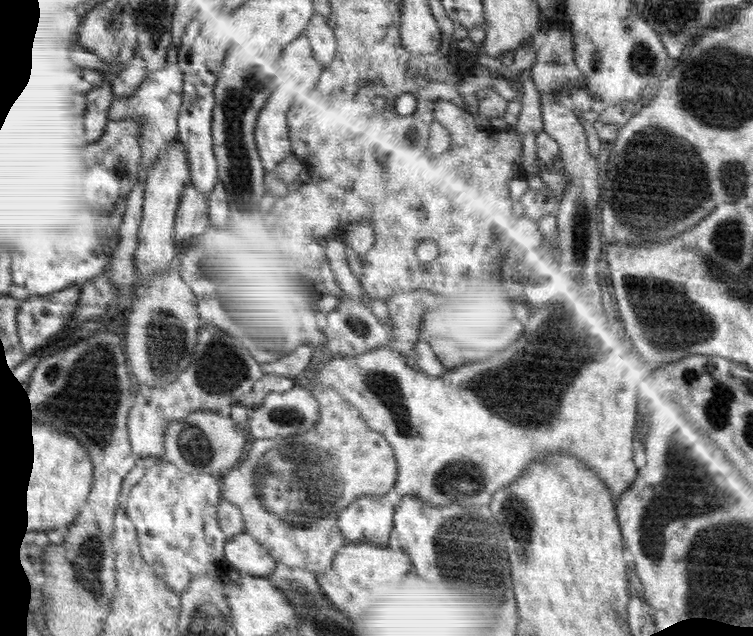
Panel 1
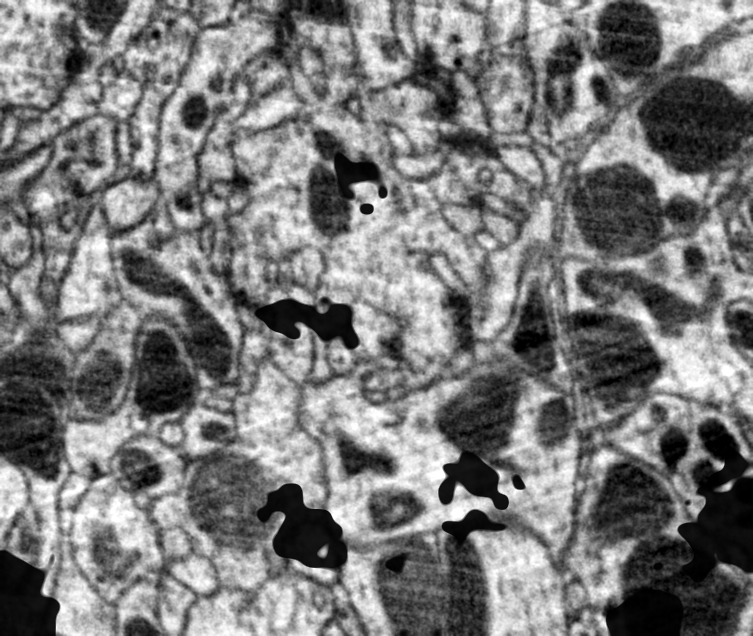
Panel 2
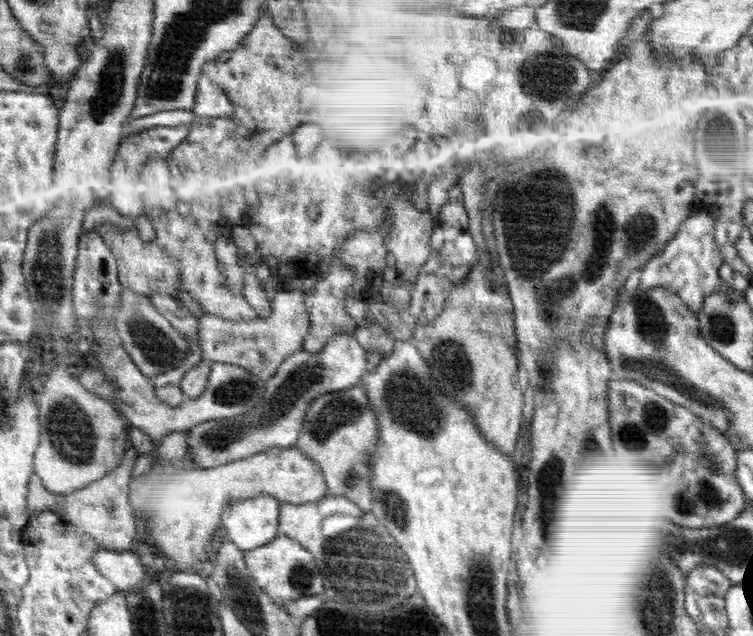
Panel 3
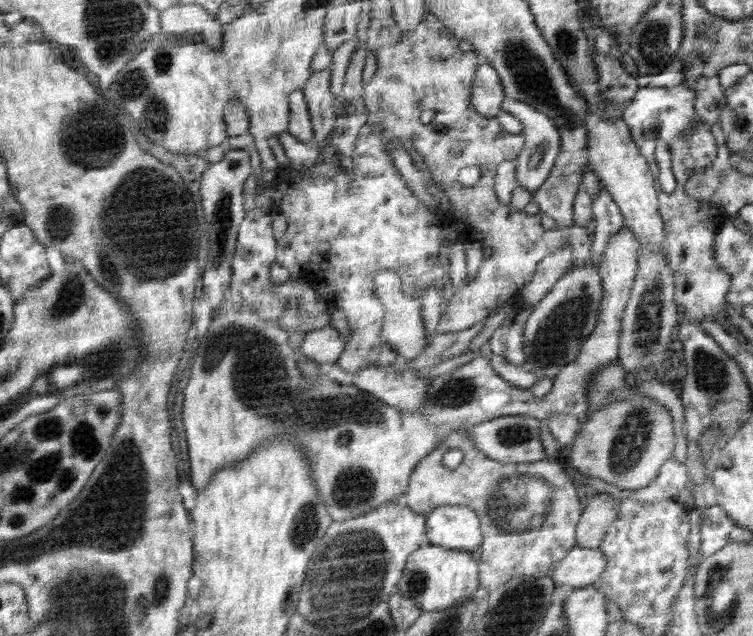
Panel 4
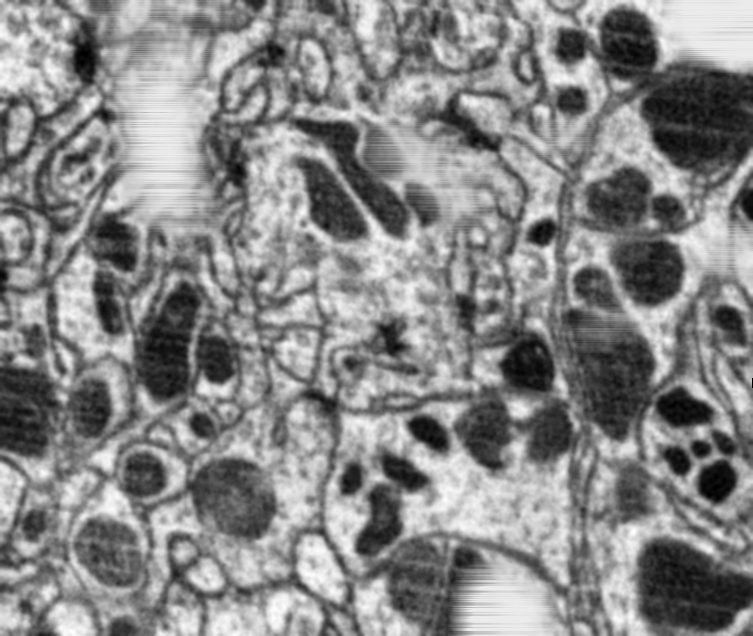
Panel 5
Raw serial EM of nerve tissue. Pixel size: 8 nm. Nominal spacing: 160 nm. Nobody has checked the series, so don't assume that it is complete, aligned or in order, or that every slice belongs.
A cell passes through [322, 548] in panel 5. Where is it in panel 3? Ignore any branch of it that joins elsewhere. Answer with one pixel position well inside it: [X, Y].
[250, 523]

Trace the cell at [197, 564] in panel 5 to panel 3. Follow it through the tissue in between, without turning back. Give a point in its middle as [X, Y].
[125, 569]

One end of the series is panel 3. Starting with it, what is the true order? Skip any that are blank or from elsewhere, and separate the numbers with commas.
3, 4, 1, 2, 5

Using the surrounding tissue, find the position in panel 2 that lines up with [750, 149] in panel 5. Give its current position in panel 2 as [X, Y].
[750, 149]

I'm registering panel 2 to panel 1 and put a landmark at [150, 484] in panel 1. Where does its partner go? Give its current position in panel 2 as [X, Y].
[88, 499]

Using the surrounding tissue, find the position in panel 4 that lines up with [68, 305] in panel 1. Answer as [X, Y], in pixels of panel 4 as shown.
[742, 318]

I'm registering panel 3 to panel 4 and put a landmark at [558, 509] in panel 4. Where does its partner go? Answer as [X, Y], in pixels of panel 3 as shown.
[153, 515]

